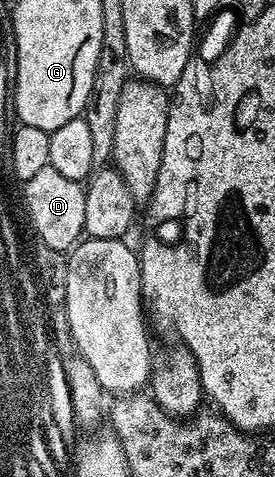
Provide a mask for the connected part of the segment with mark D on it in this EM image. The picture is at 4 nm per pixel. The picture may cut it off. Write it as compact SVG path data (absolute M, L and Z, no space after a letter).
M50 165L40 169L33 177L22 184L23 207L27 210L26 222L38 238L50 248L62 253L70 252L76 243L84 238L85 225L85 187L78 179L64 177Z

